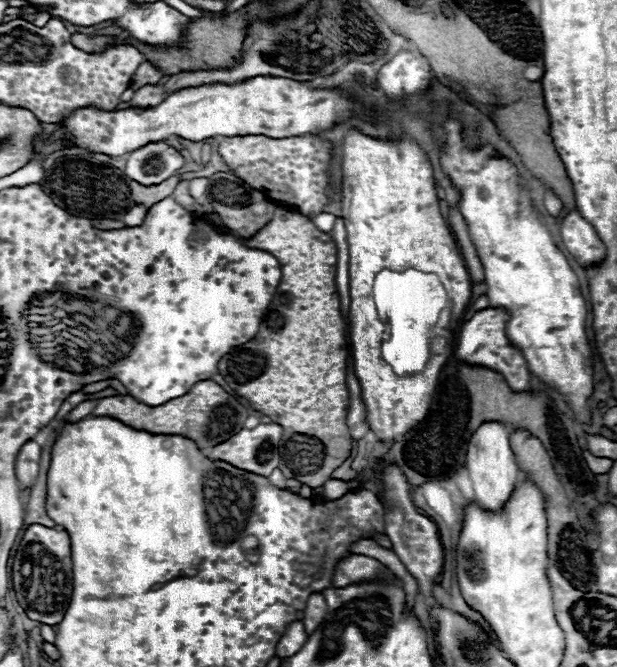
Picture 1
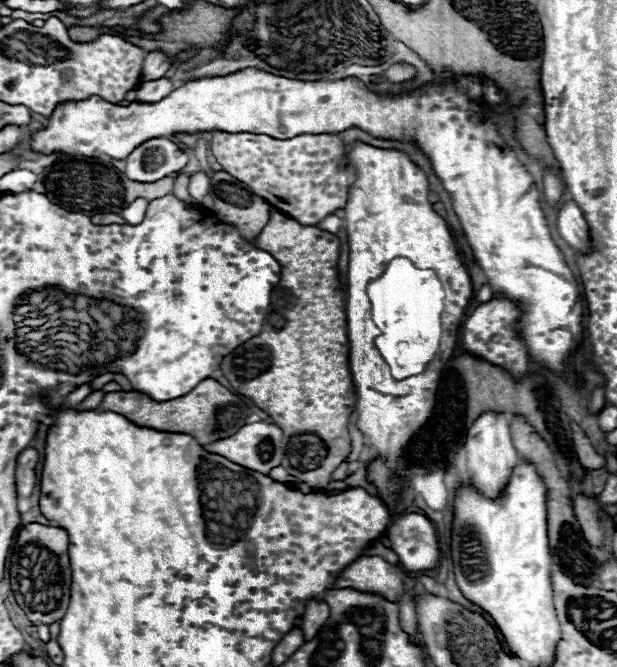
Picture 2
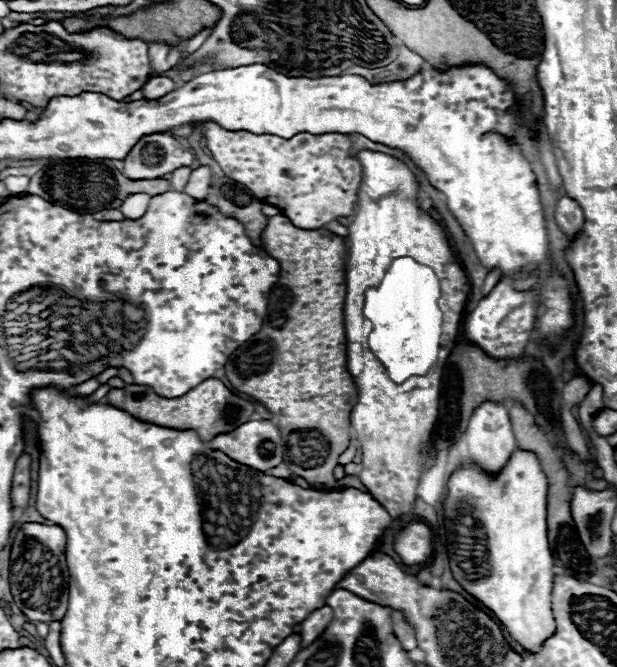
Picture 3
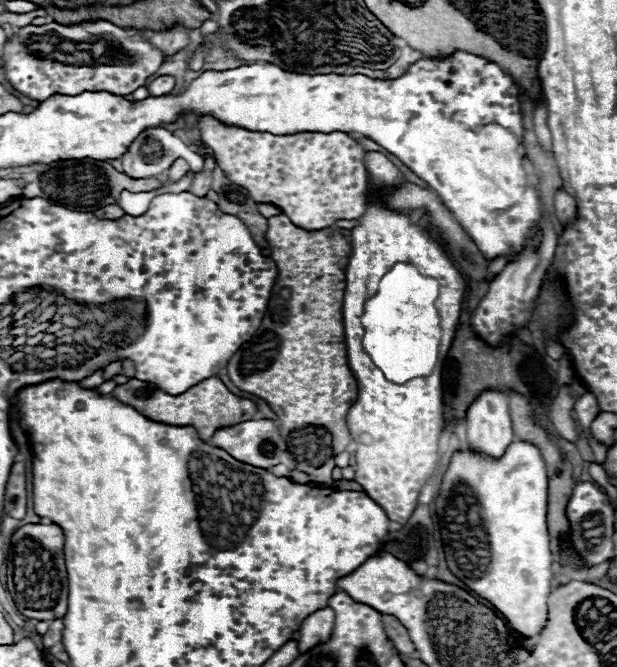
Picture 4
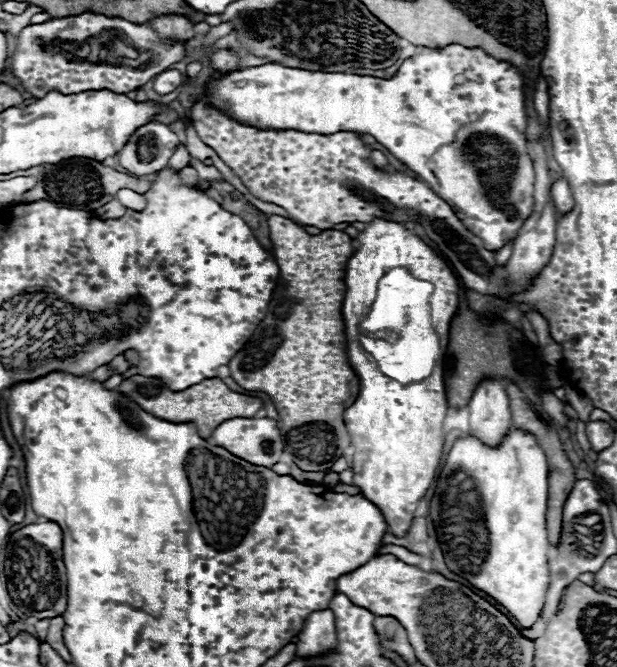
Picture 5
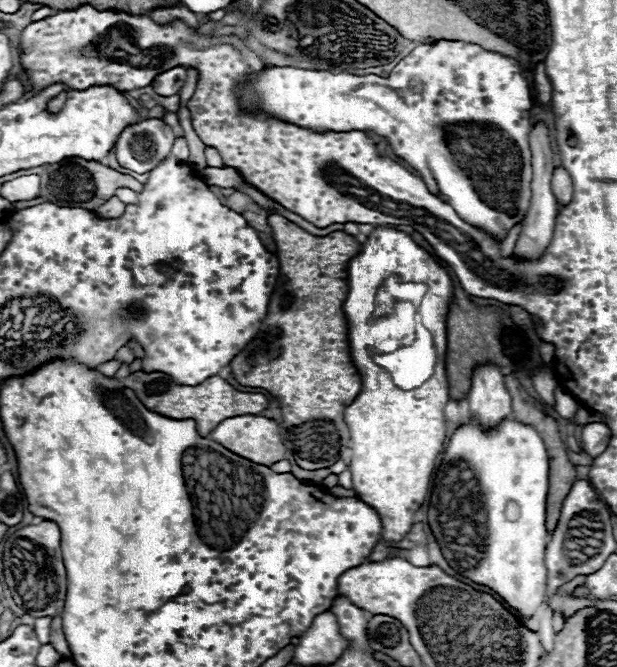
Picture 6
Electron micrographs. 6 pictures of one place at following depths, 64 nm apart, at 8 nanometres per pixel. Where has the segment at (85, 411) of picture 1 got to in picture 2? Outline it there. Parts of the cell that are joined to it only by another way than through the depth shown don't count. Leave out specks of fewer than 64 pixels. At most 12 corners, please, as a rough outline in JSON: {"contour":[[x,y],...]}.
{"contour":[[93,391],[77,407],[89,411],[101,403],[104,392]]}

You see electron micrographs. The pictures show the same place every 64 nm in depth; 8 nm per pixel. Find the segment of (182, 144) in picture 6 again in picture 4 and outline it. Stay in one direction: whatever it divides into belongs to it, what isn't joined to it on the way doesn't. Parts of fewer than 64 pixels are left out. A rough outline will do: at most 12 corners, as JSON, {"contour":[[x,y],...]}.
{"contour":[[180,158],[168,170],[170,182],[188,174],[188,164]]}

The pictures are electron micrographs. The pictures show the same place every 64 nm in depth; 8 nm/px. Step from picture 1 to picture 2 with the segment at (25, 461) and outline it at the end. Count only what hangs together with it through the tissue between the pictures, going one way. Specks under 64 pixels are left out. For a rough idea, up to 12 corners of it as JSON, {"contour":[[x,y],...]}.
{"contour":[[28,446],[16,464],[18,496],[30,496],[36,484],[38,450]]}

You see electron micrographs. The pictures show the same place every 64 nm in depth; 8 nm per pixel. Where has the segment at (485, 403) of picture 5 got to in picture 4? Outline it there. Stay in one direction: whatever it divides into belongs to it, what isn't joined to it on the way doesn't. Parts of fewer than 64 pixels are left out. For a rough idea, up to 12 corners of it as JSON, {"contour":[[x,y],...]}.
{"contour":[[506,392],[468,408],[472,450],[502,458],[514,432]]}

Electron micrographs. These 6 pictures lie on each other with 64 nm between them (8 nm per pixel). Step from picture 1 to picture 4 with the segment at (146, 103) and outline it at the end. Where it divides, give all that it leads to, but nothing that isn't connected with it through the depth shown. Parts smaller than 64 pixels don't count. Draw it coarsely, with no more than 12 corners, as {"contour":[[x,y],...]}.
{"contour":[[172,76],[152,80],[148,88],[150,96],[170,94],[176,80]]}

